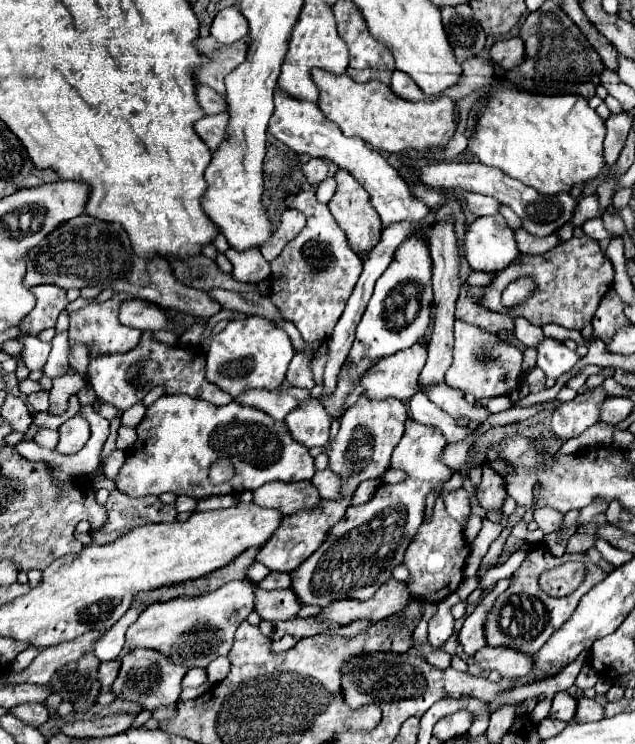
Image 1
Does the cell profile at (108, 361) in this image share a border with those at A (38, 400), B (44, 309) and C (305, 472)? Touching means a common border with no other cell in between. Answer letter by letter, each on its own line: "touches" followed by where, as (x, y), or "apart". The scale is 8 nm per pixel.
A: apart
B: apart
C: touches (199, 398)

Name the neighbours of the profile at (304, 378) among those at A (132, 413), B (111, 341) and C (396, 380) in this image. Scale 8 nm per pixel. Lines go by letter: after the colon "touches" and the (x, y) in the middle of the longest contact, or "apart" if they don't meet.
A: apart
B: apart
C: apart

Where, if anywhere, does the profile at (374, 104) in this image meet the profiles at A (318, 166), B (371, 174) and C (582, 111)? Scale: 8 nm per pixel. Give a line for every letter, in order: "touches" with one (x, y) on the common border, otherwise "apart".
A: apart
B: touches (342, 132)
C: touches (449, 97)

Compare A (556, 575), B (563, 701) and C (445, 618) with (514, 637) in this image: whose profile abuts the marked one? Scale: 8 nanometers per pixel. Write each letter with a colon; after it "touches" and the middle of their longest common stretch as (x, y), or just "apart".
A: touches (564, 595)
B: apart
C: apart

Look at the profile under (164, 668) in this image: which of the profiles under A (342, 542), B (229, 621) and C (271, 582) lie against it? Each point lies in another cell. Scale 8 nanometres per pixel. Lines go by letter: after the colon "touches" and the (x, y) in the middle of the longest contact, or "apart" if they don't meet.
A: apart
B: touches (163, 655)
C: apart

